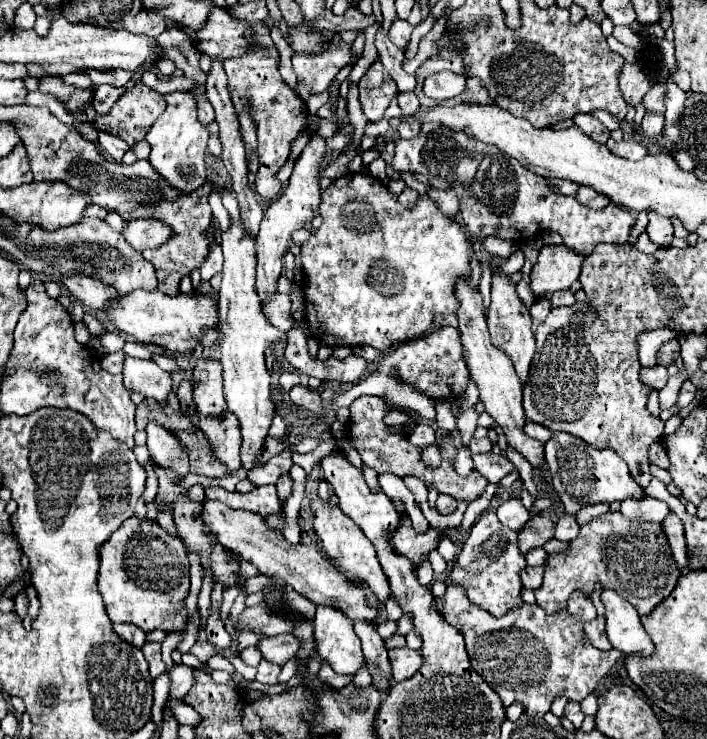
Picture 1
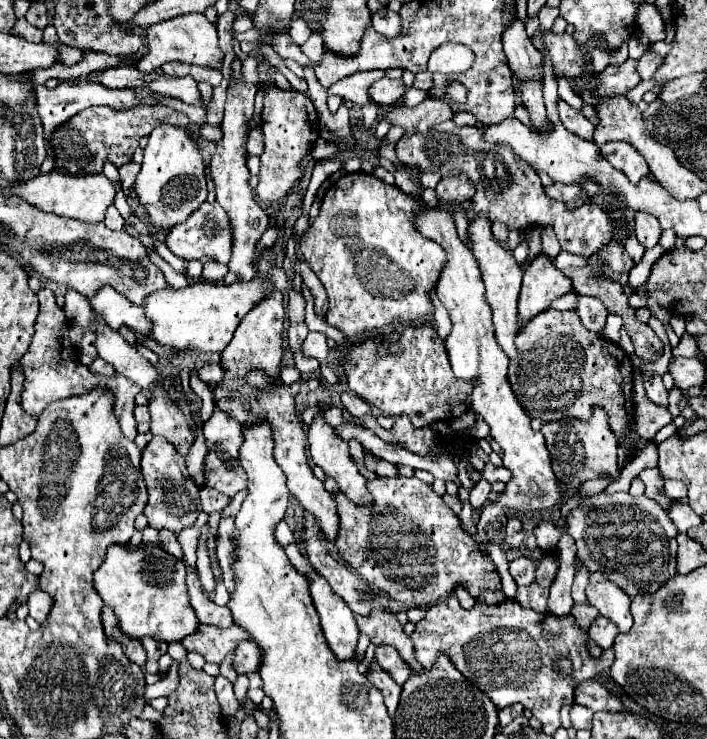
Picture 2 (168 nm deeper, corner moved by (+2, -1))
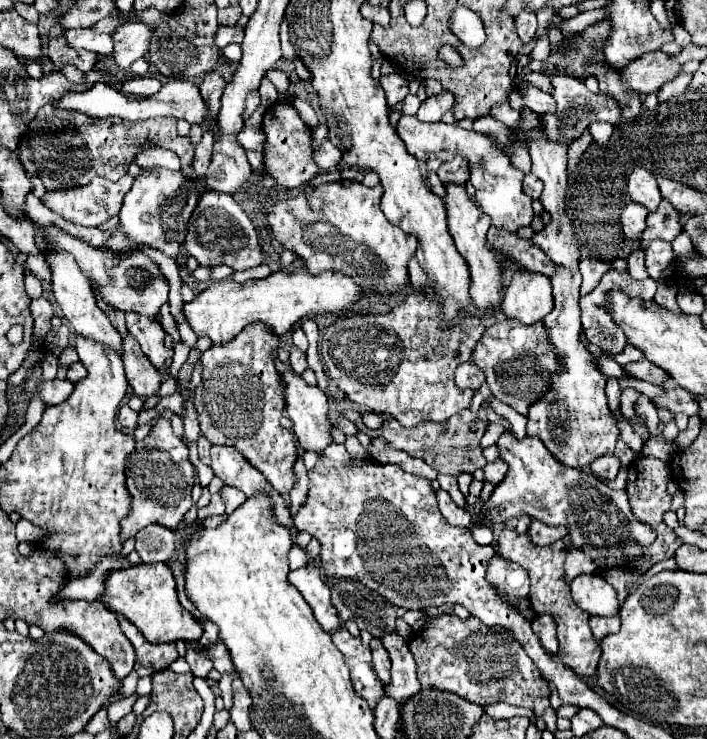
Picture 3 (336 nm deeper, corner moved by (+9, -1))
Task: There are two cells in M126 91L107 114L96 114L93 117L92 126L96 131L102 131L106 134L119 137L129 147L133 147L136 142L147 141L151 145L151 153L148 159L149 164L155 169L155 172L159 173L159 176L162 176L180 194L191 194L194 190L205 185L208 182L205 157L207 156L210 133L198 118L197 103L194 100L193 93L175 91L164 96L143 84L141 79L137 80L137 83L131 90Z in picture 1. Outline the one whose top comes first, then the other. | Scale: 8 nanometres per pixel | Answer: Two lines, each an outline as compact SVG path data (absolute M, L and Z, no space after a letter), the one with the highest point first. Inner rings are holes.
M140 80L131 90L126 90L114 104L114 106L107 112L107 114L93 117L92 126L96 131L102 131L106 134L119 137L120 140L126 142L129 147L133 147L136 142L142 142L147 136L151 126L155 124L159 116L167 109L167 101L165 101L164 95L149 88Z
M175 91L164 97L167 109L151 126L145 138L151 145L148 162L180 194L191 194L208 182L205 157L210 133L198 118L197 103L192 92Z

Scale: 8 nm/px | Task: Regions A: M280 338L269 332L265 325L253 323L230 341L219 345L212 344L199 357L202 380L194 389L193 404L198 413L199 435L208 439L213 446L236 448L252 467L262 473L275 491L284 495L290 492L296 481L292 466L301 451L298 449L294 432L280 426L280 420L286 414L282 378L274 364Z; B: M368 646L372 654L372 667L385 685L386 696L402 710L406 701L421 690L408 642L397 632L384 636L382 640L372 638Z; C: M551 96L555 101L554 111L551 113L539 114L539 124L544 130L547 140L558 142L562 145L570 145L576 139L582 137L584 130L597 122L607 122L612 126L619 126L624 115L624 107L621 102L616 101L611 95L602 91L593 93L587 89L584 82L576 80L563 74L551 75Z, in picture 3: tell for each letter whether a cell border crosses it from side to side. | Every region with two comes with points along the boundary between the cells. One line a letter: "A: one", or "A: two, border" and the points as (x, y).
A: one
B: two, border (381, 640), (380, 642), (388, 653), (390, 660), (390, 679), (385, 685)
C: one

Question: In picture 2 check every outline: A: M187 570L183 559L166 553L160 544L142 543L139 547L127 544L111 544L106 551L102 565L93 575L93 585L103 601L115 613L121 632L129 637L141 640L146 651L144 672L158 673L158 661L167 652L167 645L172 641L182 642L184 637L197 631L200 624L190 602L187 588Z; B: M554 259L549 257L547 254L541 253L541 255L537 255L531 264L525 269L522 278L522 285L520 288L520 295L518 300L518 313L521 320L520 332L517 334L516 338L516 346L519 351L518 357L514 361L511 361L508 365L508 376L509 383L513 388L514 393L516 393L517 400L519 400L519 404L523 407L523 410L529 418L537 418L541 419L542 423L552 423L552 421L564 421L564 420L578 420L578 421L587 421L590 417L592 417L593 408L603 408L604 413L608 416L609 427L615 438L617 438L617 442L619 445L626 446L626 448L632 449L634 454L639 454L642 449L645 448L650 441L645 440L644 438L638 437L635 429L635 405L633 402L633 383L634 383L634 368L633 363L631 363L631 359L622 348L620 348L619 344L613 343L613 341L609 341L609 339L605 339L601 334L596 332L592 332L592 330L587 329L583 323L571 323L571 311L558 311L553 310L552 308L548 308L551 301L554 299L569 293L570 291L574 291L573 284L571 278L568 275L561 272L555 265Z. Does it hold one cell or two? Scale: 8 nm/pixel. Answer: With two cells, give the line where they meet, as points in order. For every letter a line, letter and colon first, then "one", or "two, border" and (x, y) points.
A: two, border (140, 639), (143, 636), (152, 636), (167, 643)
B: two, border (548, 309), (534, 316), (521, 323)

